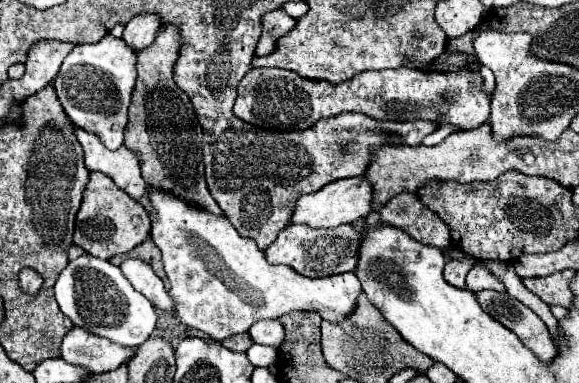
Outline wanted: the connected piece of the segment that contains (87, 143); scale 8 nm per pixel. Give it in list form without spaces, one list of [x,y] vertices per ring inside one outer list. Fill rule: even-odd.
[[[74,123],[72,127],[76,139],[84,149],[86,169],[106,173],[122,191],[126,191],[138,205],[142,205],[148,215],[152,215],[154,211],[147,196],[147,184],[141,175],[141,167],[134,153],[130,153],[130,149],[126,149],[124,145],[116,151],[110,151],[100,143],[96,135],[76,127]]]

